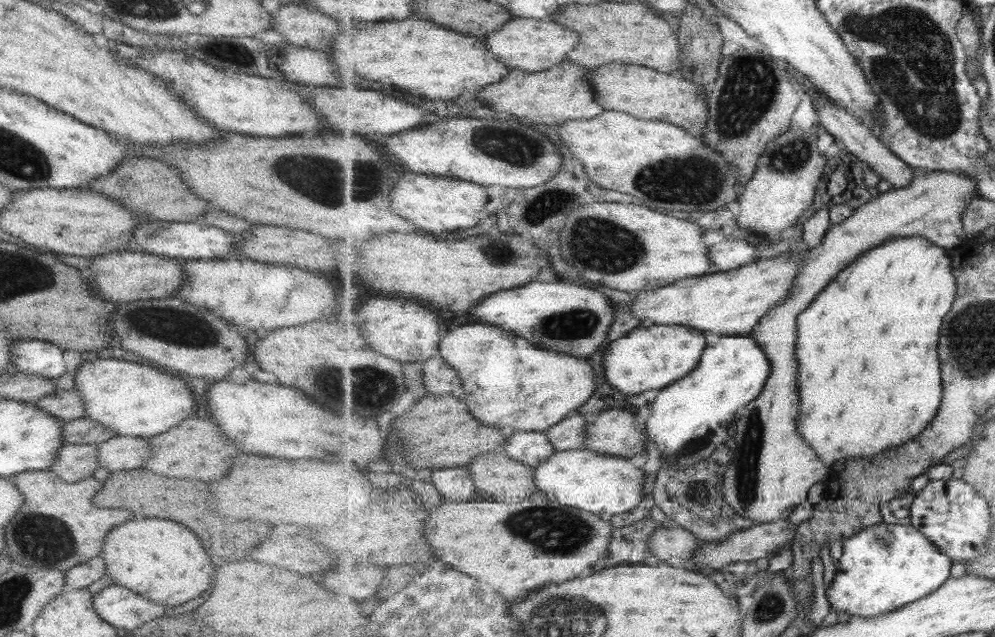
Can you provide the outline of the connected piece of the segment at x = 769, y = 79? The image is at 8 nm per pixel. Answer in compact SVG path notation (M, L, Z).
M740 50L722 59L719 78L710 85L707 93L709 116L701 139L707 146L720 152L731 166L736 166L740 184L747 184L754 177L769 143L791 128L793 115L805 95L792 77L793 73L771 55L763 53L747 54L745 50Z

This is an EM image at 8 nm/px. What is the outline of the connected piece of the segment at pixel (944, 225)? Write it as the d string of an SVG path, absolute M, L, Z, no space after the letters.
M917 171L911 184L905 188L891 188L880 194L875 200L860 206L848 218L833 228L827 230L825 240L819 248L811 249L803 266L799 268L799 274L795 278L795 286L791 288L791 294L787 300L774 306L760 321L760 324L752 333L752 338L758 342L771 363L771 374L767 379L765 388L754 402L747 405L738 415L733 429L736 448L733 449L734 459L729 465L725 480L724 491L726 501L731 508L746 521L746 523L759 524L769 523L777 518L787 519L795 510L795 506L803 504L809 498L809 490L817 484L824 482L829 472L828 467L819 453L807 442L800 433L798 418L801 409L801 391L798 387L800 366L798 363L798 340L799 328L797 319L809 306L839 277L839 274L847 269L851 263L856 262L861 254L866 253L873 247L881 246L891 239L914 237L919 235L931 242L938 244L944 249L953 249L961 246L970 236L966 233L963 215L968 206L968 198L971 194L979 195L979 187L975 179L956 173L955 171Z

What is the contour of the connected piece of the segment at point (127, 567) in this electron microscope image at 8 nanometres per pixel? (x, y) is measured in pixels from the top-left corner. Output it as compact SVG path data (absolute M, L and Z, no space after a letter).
M133 518L115 528L110 528L107 538L103 538L103 542L101 542L101 557L104 560L104 574L111 578L113 585L128 588L145 600L169 609L199 596L211 584L211 576L215 572L211 568L211 562L209 562L205 550L201 548L199 540L195 538L195 534L191 534L187 528L175 524L173 520L163 518Z

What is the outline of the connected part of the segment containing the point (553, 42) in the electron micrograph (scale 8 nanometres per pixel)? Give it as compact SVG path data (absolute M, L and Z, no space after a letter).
M516 17L507 24L504 24L501 30L496 30L495 32L488 34L487 38L485 38L485 42L487 42L487 48L489 48L501 62L505 63L509 69L513 70L519 68L525 71L528 70L531 73L538 73L553 68L553 66L557 66L560 62L568 60L568 54L578 46L580 36L578 32L575 32L569 26L560 25L553 20Z

